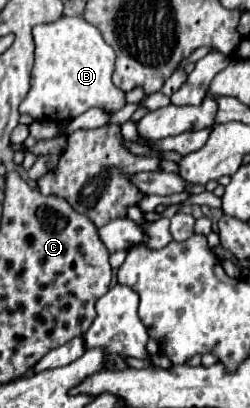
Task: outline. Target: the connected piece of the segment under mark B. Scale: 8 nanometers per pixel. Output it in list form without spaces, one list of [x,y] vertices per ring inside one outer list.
[[[61,16],[51,24],[33,28],[35,64],[31,72],[31,90],[19,106],[21,114],[29,114],[39,122],[65,122],[89,108],[103,108],[115,114],[125,106],[125,94],[113,86],[115,52],[105,44],[101,32],[83,16]]]

